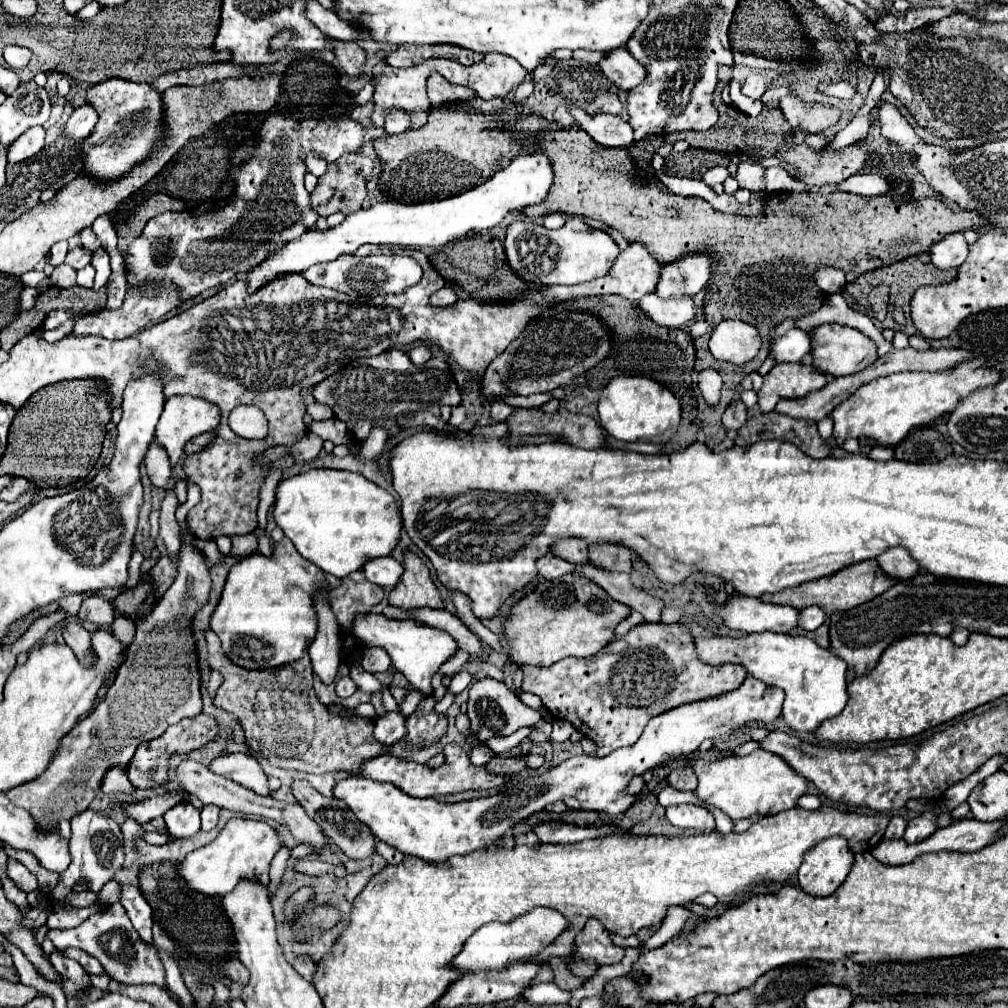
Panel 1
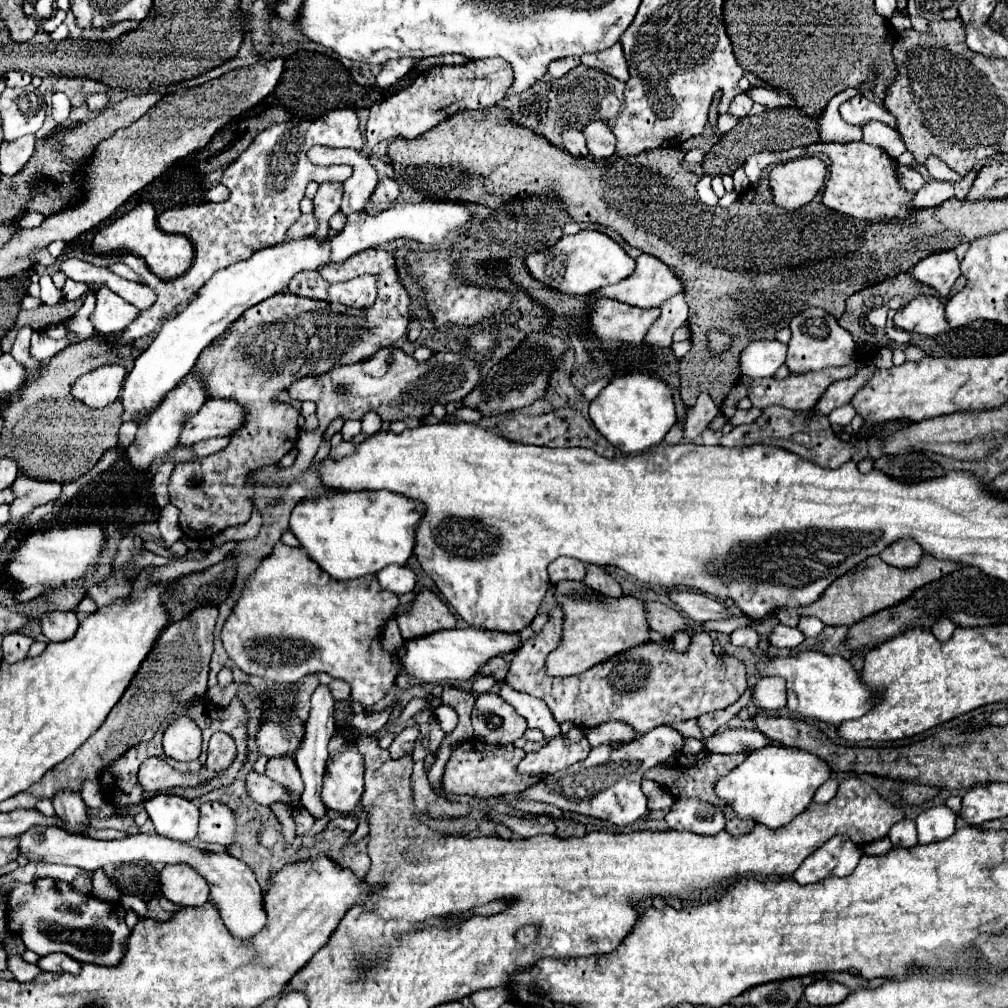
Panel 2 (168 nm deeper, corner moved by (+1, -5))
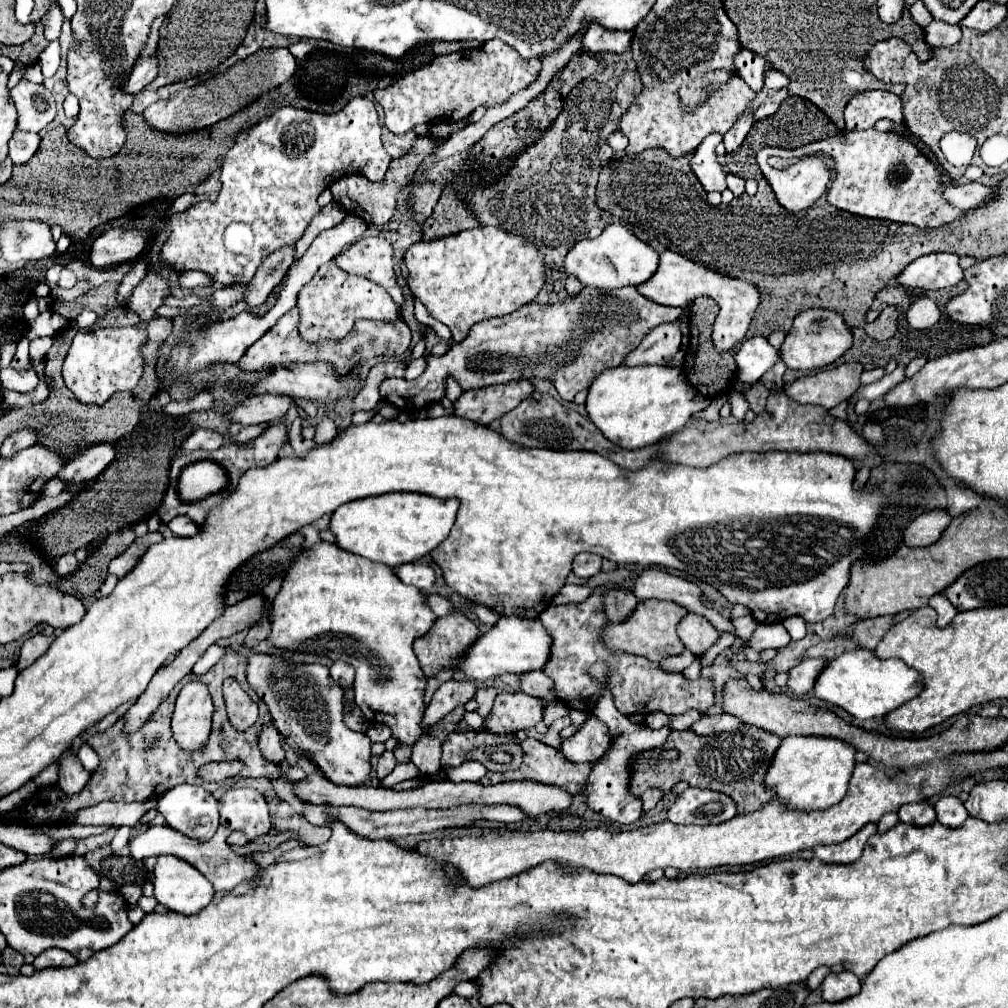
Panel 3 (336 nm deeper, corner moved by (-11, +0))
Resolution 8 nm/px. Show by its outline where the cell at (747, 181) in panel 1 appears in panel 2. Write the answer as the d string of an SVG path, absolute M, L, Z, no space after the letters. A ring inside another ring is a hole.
M848 142L848 144L814 144L814 146L806 146L806 148L794 148L794 150L786 150L786 152L758 152L752 154L746 164L746 176L751 184L756 184L760 180L762 170L766 170L772 164L780 164L786 162L790 158L798 158L798 156L808 156L808 154L818 154L824 152L828 154L830 162L832 162L832 170L830 170L830 178L826 180L824 192L822 192L822 202L826 208L836 210L840 214L848 214L860 220L908 220L914 216L916 208L912 204L914 192L902 188L902 184L898 182L898 172L896 172L896 164L894 160L888 156L886 150L866 144L866 142Z

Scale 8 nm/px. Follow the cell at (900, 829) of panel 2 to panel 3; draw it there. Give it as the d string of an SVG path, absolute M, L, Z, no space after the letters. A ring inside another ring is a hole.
M920 801L920 803L908 803L908 805L900 807L898 817L900 817L900 821L904 821L904 823L920 825L920 827L932 825L932 823L936 821L934 807L928 805L926 801Z

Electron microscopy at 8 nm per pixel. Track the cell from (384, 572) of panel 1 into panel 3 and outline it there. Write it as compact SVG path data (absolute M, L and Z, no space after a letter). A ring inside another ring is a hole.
M406 563L406 565L400 565L396 569L396 575L400 577L402 583L406 585L414 585L422 591L430 589L434 585L434 571L430 565L424 565L424 563Z

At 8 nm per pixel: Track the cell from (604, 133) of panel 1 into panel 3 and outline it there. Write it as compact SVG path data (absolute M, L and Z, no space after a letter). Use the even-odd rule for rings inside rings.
M612 133L612 135L608 135L608 145L614 149L616 155L622 155L628 145L628 139L622 133Z

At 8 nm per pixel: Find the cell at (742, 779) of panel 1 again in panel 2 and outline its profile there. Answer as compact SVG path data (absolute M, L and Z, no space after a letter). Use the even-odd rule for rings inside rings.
M770 742L752 752L748 760L724 776L716 786L716 794L730 804L740 818L752 818L768 828L780 828L808 808L814 792L830 778L830 774L830 766L810 752Z

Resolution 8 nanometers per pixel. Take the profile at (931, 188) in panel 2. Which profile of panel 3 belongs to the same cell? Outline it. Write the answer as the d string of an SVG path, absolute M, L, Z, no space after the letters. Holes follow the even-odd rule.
M952 181L952 183L944 183L942 187L944 187L944 191L942 191L944 199L948 199L948 203L952 203L952 207L958 207L962 211L988 203L994 193L992 187L972 183L972 181L960 181L960 183Z

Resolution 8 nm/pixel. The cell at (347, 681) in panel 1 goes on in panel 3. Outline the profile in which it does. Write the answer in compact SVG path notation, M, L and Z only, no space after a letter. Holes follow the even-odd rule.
M336 661L336 663L332 663L332 667L330 667L330 677L332 677L342 689L348 689L348 687L352 687L352 683L354 683L354 669L352 669L348 663L344 663L344 661Z

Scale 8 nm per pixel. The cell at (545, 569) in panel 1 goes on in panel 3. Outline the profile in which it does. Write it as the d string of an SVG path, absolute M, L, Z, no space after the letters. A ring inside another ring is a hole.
M578 553L572 561L572 573L576 577L584 577L584 579L598 575L600 567L602 567L602 559L596 555L590 555L590 553Z

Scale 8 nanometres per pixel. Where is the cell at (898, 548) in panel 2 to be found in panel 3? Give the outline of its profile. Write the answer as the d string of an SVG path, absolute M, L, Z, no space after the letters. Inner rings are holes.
M934 509L934 511L918 515L904 531L904 545L906 547L928 547L936 543L942 531L948 527L950 519L952 517L944 509Z

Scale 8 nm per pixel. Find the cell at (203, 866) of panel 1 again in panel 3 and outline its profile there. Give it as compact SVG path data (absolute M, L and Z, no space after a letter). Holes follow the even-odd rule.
M160 855L154 869L154 897L170 911L194 915L212 901L214 887L186 861Z

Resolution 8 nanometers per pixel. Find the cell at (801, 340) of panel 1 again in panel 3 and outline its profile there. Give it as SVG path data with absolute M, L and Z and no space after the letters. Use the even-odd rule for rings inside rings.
M752 337L742 343L740 351L736 353L738 377L744 383L756 383L760 377L780 361L780 349L772 347L766 337Z

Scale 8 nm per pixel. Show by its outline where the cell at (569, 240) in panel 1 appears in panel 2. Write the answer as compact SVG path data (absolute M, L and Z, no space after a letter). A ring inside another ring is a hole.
M582 230L574 236L564 236L556 246L548 248L546 252L528 256L526 266L530 268L530 274L536 280L544 282L546 286L566 294L586 296L604 286L610 286L628 278L634 272L636 262L610 236L596 230Z

